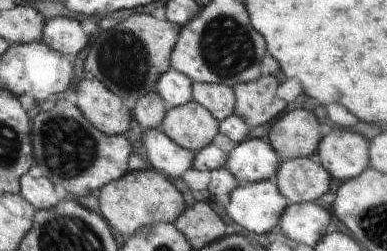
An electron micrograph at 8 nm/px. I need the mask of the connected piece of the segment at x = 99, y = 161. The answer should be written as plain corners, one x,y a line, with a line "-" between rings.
61,99
53,109
41,111
33,121
33,147
43,175
75,197
98,194
109,182
129,172
128,159
133,147
124,135
108,136
76,106

